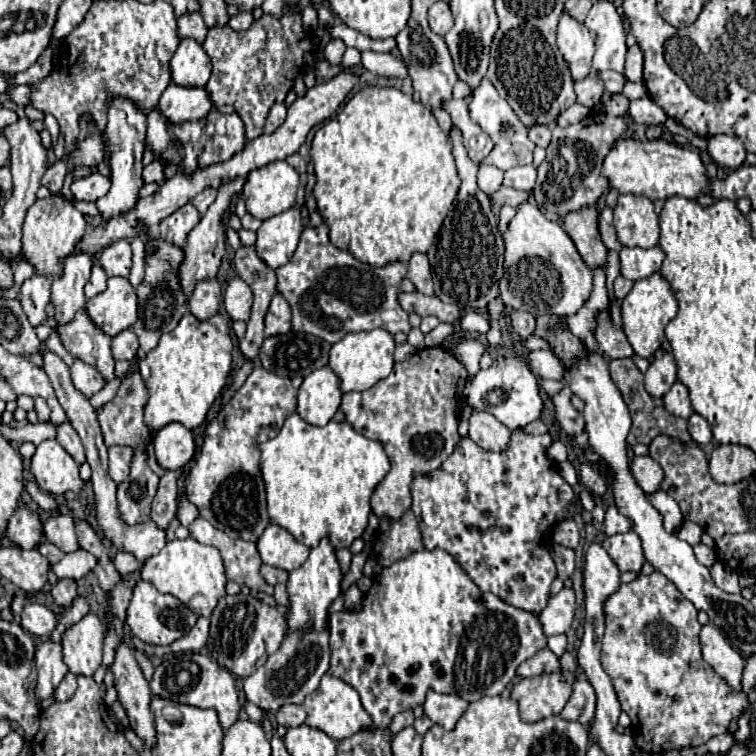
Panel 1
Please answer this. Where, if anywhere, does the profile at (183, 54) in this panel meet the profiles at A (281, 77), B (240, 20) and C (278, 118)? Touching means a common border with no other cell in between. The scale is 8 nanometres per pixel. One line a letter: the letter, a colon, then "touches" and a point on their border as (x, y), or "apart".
A: touches (210, 62)
B: apart
C: apart

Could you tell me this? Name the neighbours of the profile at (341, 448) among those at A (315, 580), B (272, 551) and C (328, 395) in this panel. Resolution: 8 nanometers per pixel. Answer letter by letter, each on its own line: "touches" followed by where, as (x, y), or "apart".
A: touches (329, 541)
B: touches (291, 534)
C: touches (312, 423)

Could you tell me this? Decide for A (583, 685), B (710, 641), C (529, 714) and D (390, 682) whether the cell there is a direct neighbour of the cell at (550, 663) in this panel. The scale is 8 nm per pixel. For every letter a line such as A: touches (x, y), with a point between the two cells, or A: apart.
A: apart
B: apart
C: touches (540, 674)
D: touches (527, 658)

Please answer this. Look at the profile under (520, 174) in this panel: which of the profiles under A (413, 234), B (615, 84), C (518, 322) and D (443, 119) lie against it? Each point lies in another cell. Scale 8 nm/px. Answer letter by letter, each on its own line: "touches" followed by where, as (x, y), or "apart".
A: apart
B: apart
C: apart
D: apart

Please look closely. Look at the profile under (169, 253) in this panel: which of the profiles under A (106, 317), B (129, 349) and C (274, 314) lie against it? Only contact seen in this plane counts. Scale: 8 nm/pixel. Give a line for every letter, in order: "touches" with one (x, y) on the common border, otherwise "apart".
A: touches (137, 306)
B: touches (137, 340)
C: apart

